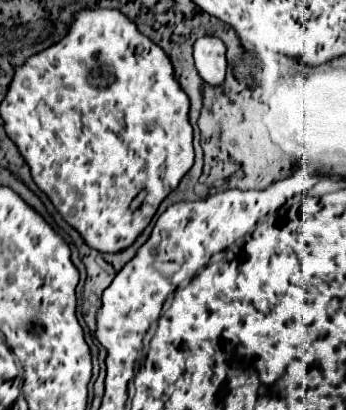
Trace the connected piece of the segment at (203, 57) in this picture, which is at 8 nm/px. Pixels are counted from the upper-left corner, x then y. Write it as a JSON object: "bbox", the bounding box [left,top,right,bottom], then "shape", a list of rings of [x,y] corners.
{"bbox":[193,37,227,87],"shape":[[[215,37],[197,39],[193,57],[195,57],[195,67],[197,67],[199,77],[213,87],[221,87],[225,81],[225,73],[227,73],[223,41]]]}

